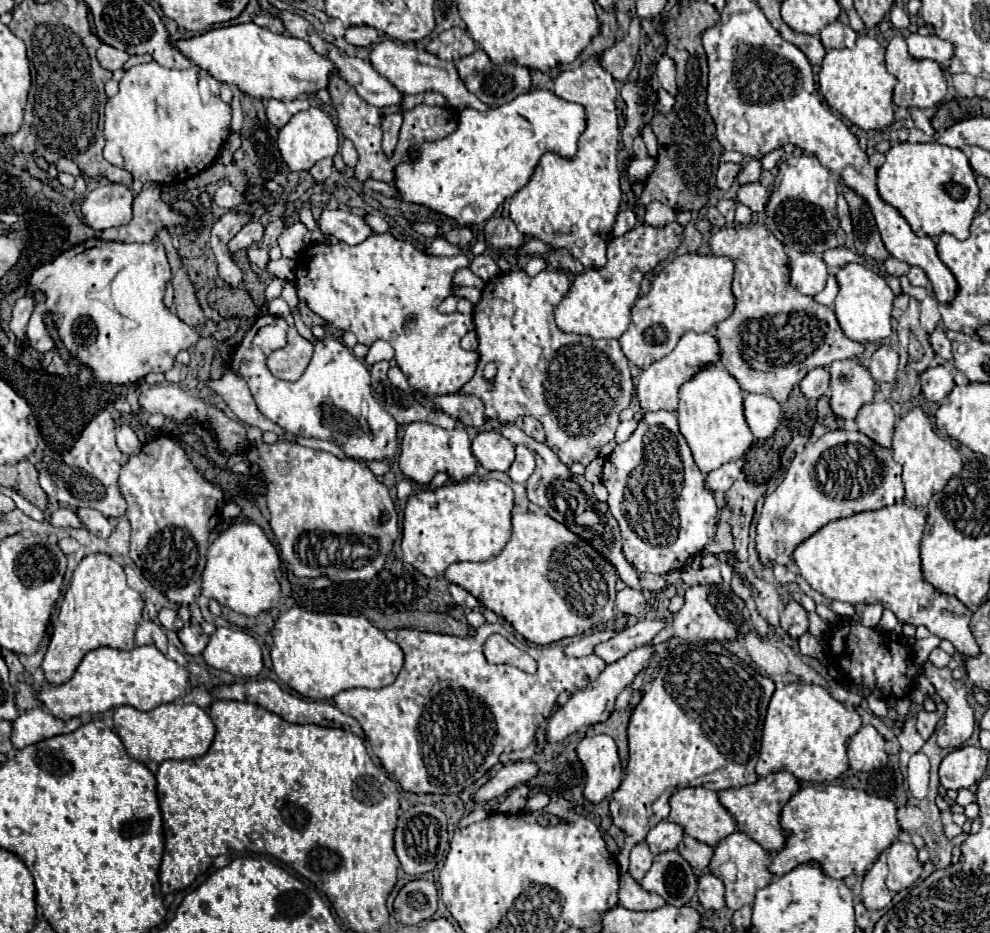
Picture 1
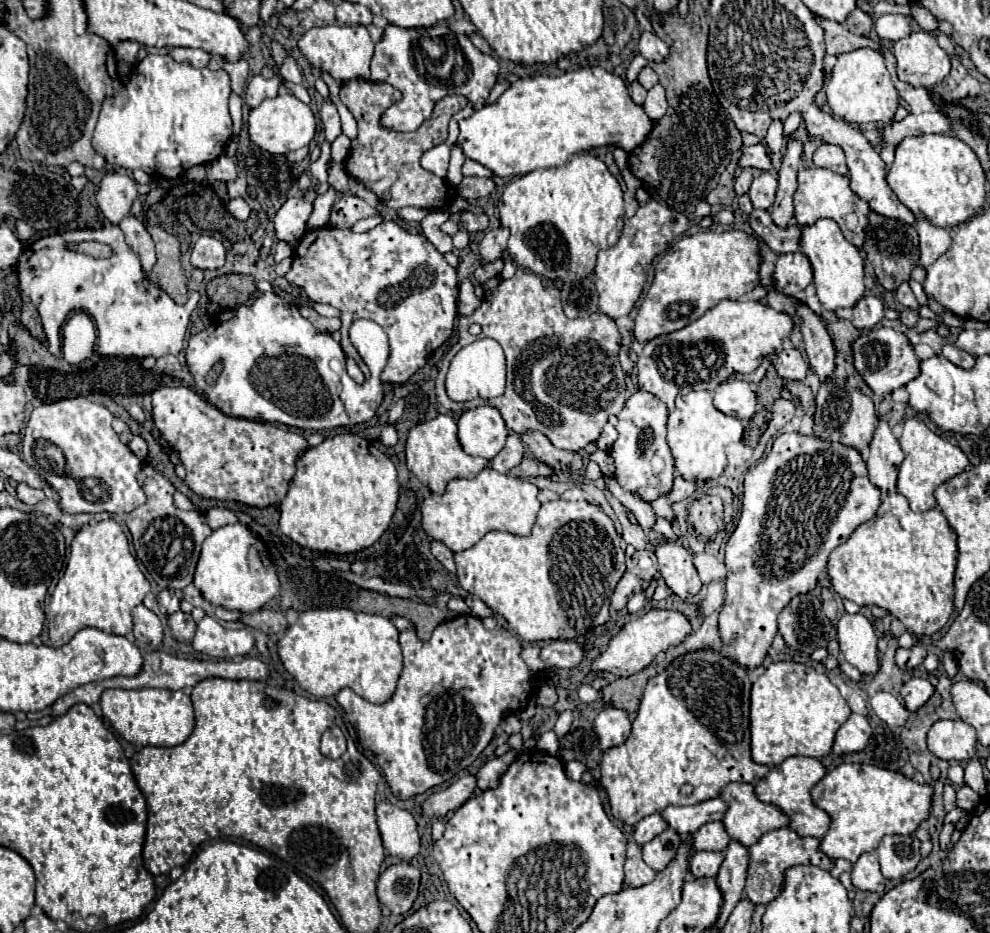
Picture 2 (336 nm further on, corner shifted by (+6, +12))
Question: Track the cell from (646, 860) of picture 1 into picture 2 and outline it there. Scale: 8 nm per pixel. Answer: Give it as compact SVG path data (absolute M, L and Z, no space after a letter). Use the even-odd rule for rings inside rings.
M652 814L652 816L646 816L642 818L636 828L634 828L634 840L638 846L644 846L646 842L650 842L652 838L656 838L660 832L666 830L666 824L662 820L660 814Z

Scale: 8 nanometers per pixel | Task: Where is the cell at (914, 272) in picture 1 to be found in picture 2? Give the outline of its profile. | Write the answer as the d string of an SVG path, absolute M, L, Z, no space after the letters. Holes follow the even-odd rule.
M926 218L916 220L916 232L920 236L920 258L916 266L930 266L936 258L940 258L950 248L950 232L938 226L932 226Z

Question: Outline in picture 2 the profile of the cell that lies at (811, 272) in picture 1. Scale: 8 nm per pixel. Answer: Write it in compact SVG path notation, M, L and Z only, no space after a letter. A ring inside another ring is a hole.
M804 252L780 254L780 258L776 262L774 278L776 278L776 290L796 296L806 286L810 286L814 280L808 256Z

